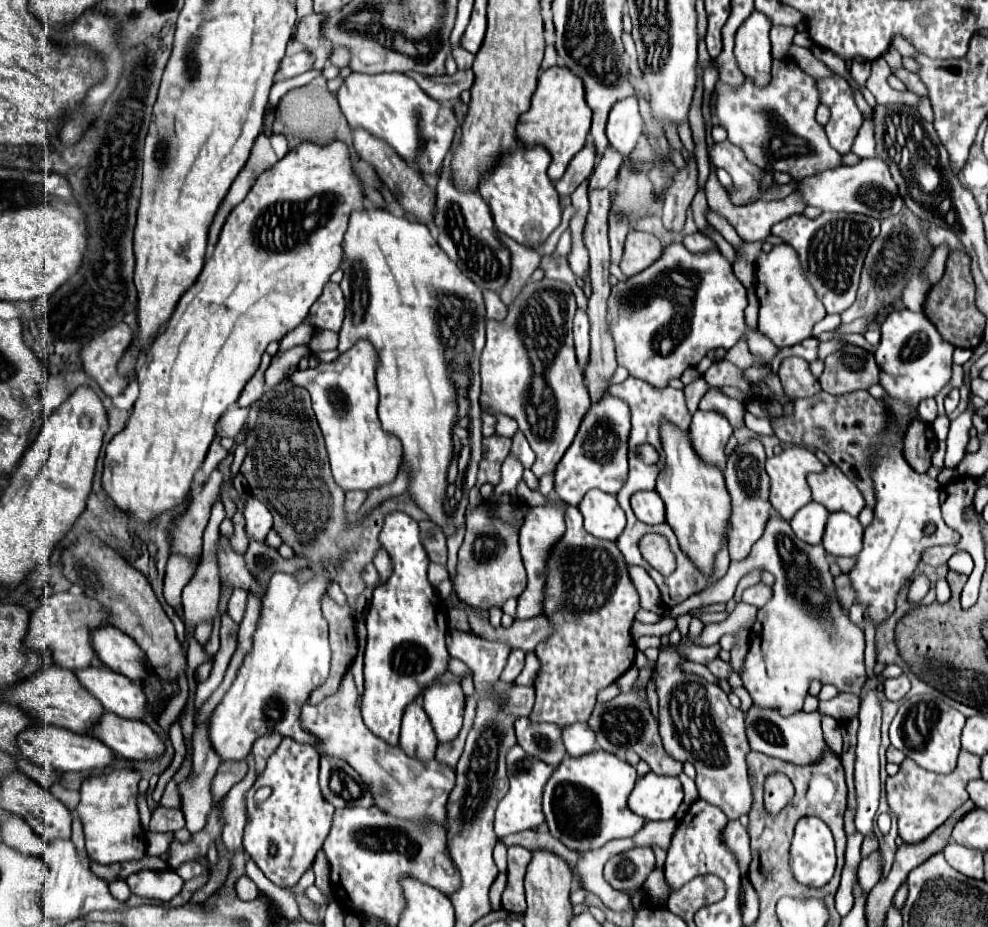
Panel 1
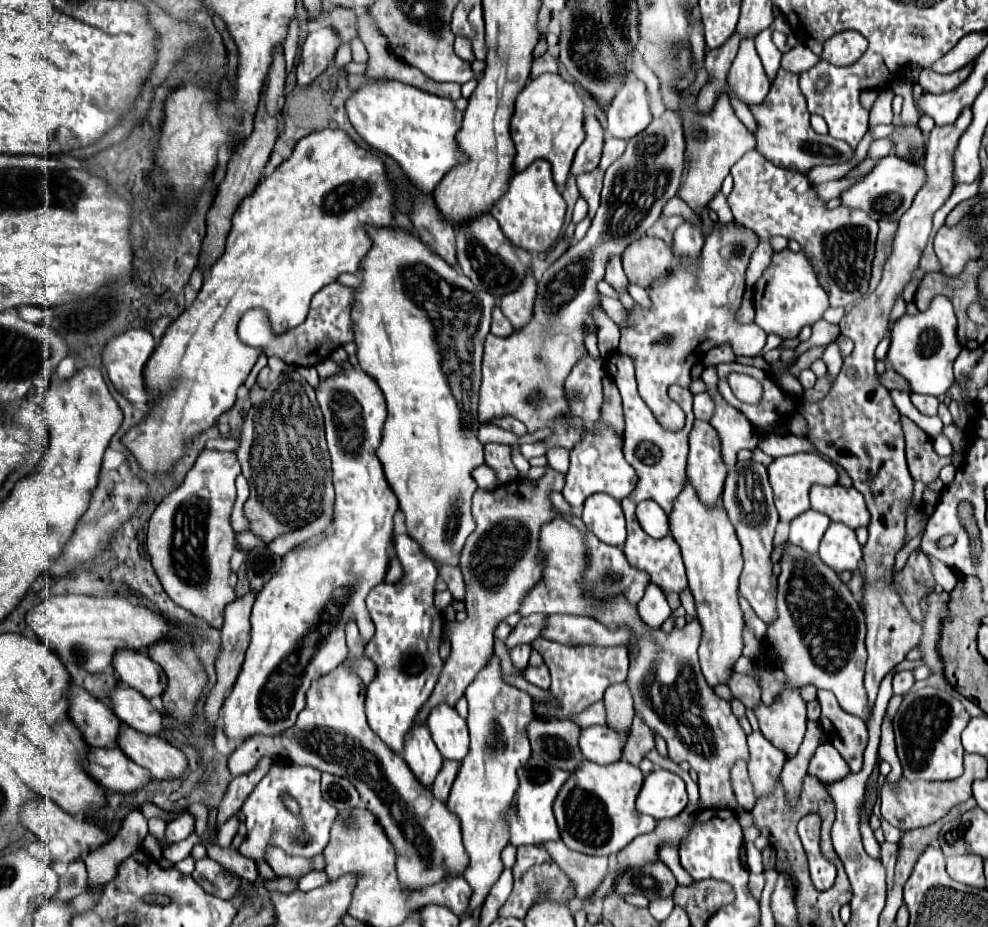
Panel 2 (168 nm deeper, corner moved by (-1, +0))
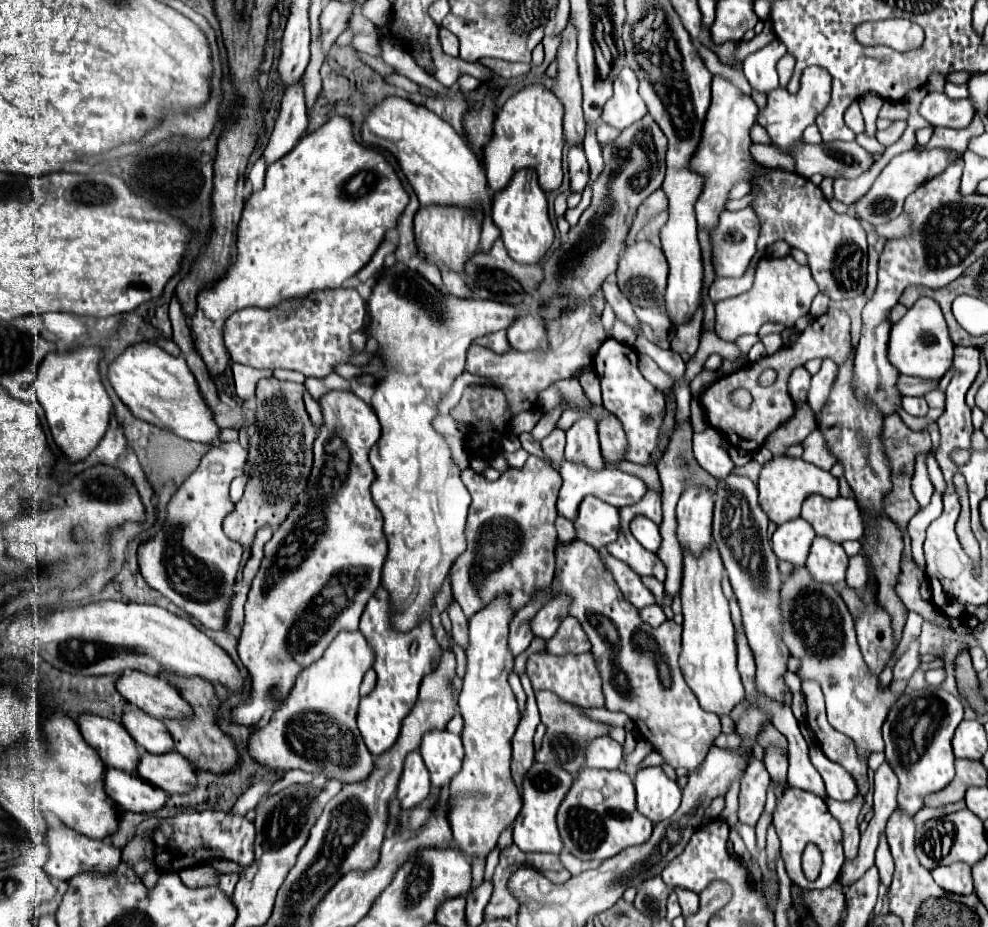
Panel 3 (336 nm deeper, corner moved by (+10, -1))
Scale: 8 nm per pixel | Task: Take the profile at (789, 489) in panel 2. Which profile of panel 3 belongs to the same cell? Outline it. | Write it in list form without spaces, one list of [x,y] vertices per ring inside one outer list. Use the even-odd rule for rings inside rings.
[[[777,456],[763,466],[759,476],[759,504],[771,522],[783,524],[783,522],[795,520],[801,514],[803,500],[811,494],[837,498],[839,496],[837,478],[831,472],[817,468],[815,464],[809,464],[801,458],[789,458],[789,456]]]

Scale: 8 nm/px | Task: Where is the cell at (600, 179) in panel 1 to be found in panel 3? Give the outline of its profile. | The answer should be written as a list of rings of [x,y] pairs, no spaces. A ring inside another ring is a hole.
[[[605,122],[599,124],[599,128],[597,128],[597,138],[601,140],[601,144],[605,144],[605,142],[609,142],[609,140],[615,140],[617,136],[619,136],[619,130],[617,130],[617,128],[613,128],[613,126],[605,124]]]

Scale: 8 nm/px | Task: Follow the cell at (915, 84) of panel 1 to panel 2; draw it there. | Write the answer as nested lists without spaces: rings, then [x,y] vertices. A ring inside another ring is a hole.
[[[972,63],[958,69],[956,73],[950,73],[950,75],[940,75],[940,73],[934,73],[930,69],[922,69],[916,83],[924,91],[930,91],[930,93],[946,93],[946,91],[952,91],[954,87],[958,87],[970,75],[970,71],[972,71]]]

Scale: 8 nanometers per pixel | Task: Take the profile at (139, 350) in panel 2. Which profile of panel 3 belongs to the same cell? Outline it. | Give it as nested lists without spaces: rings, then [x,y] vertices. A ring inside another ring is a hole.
[[[133,344],[109,366],[109,380],[123,404],[127,404],[139,420],[169,430],[191,442],[219,442],[221,428],[215,424],[213,410],[205,404],[197,380],[187,368],[183,356],[175,358],[157,344]]]

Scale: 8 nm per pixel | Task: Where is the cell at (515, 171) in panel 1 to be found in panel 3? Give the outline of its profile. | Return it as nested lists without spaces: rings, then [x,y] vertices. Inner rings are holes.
[[[533,169],[519,170],[511,178],[509,186],[493,196],[493,208],[491,208],[493,222],[501,230],[501,240],[505,242],[509,256],[519,264],[539,264],[539,260],[545,256],[545,252],[551,248],[555,240],[555,230],[547,214],[547,198],[537,182],[537,176],[533,173],[536,174]],[[525,188],[529,188],[529,192],[525,192]]]

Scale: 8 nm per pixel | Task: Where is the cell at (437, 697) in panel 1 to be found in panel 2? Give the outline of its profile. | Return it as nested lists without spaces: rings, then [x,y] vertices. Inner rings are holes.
[[[448,703],[434,707],[426,719],[436,747],[444,759],[462,761],[468,753],[468,725]]]

